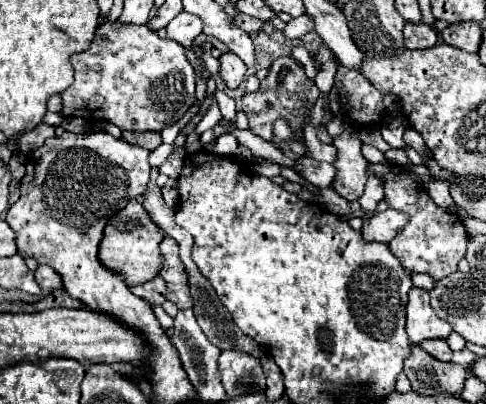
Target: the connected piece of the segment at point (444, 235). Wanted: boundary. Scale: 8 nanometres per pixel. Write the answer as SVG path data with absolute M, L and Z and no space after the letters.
M372 165L368 171L378 175L384 181L384 199L388 201L388 205L392 209L398 209L398 211L404 211L410 215L410 223L402 231L398 231L398 237L394 237L388 243L390 251L394 255L398 255L398 259L402 261L406 271L428 273L434 281L440 281L446 275L458 271L458 261L464 257L466 243L468 243L468 233L464 231L460 217L438 207L428 197L424 187L418 181L414 181L408 175L408 171L402 167Z

